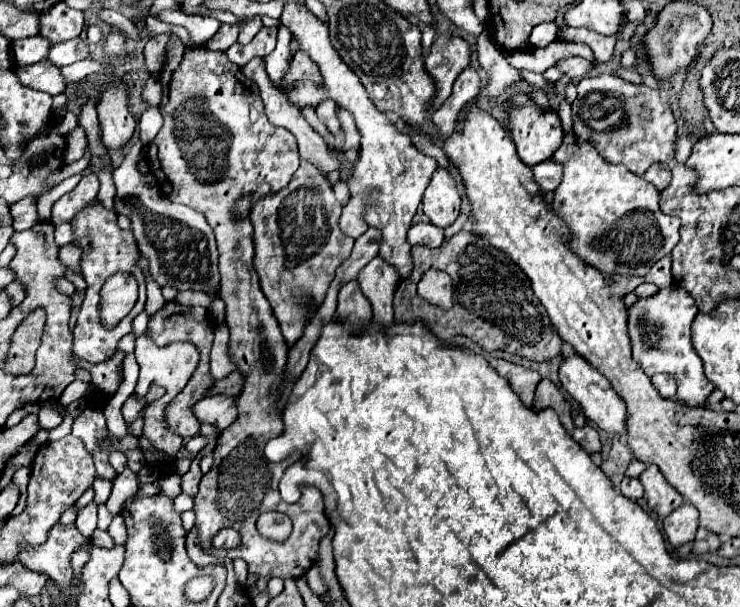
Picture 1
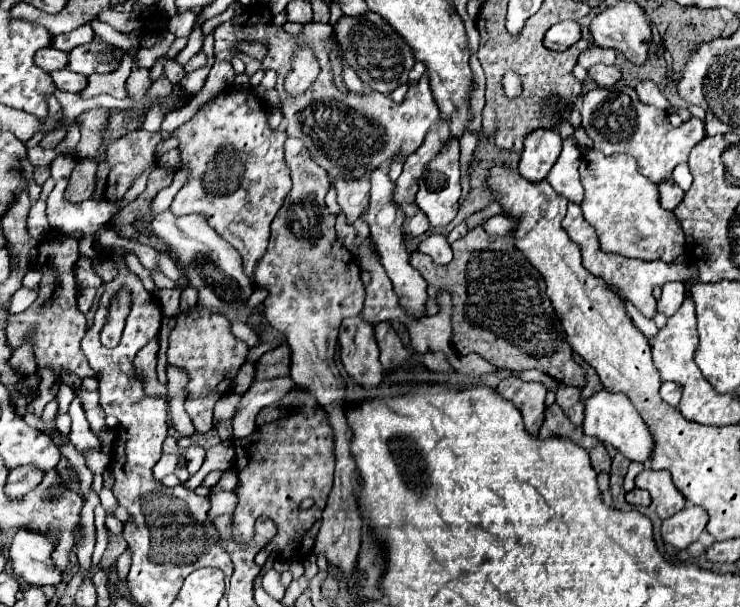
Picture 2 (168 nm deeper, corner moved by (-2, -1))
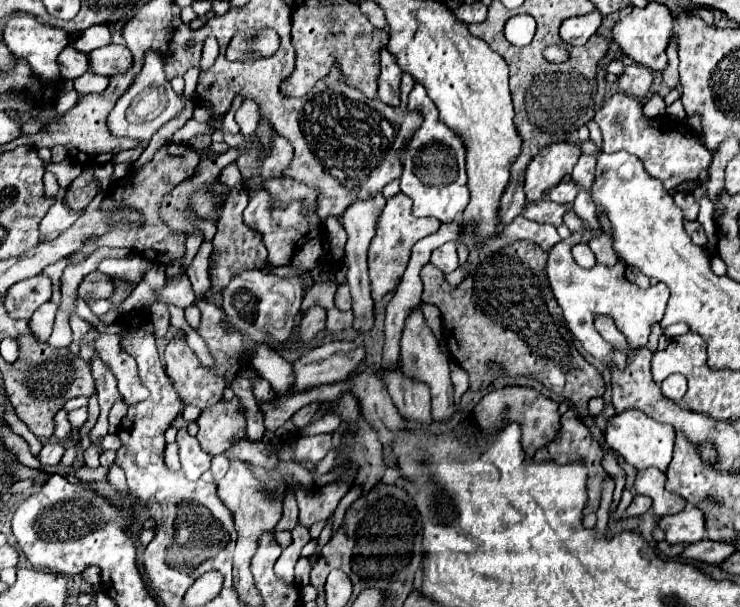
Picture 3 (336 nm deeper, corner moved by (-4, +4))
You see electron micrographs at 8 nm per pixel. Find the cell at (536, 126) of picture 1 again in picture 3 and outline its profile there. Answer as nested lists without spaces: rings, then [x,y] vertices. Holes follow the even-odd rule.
[[[567,142],[547,144],[541,154],[533,156],[529,168],[525,170],[525,194],[527,200],[541,200],[541,194],[547,188],[553,188],[563,180],[565,174],[571,174],[581,150]]]

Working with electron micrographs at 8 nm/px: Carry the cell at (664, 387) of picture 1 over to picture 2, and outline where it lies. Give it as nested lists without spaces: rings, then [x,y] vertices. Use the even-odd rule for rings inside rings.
[[[663,383],[661,385],[661,399],[667,403],[667,405],[671,405],[671,407],[677,407],[677,403],[679,403],[679,399],[681,399],[681,385],[679,383]]]

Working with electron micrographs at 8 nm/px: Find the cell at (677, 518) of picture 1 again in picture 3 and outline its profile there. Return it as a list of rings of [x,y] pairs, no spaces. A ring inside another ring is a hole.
[[[687,506],[679,514],[663,516],[659,528],[665,530],[665,538],[669,544],[693,544],[705,538],[705,516],[697,506]]]

